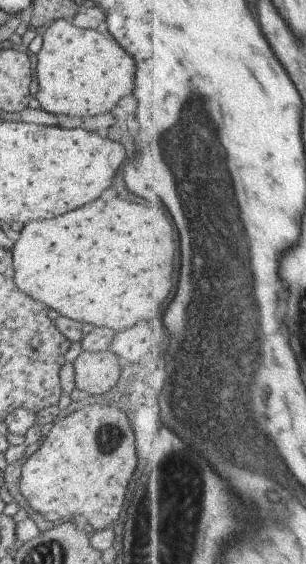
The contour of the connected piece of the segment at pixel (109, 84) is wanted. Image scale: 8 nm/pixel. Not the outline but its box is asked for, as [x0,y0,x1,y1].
[35,19,134,117]

